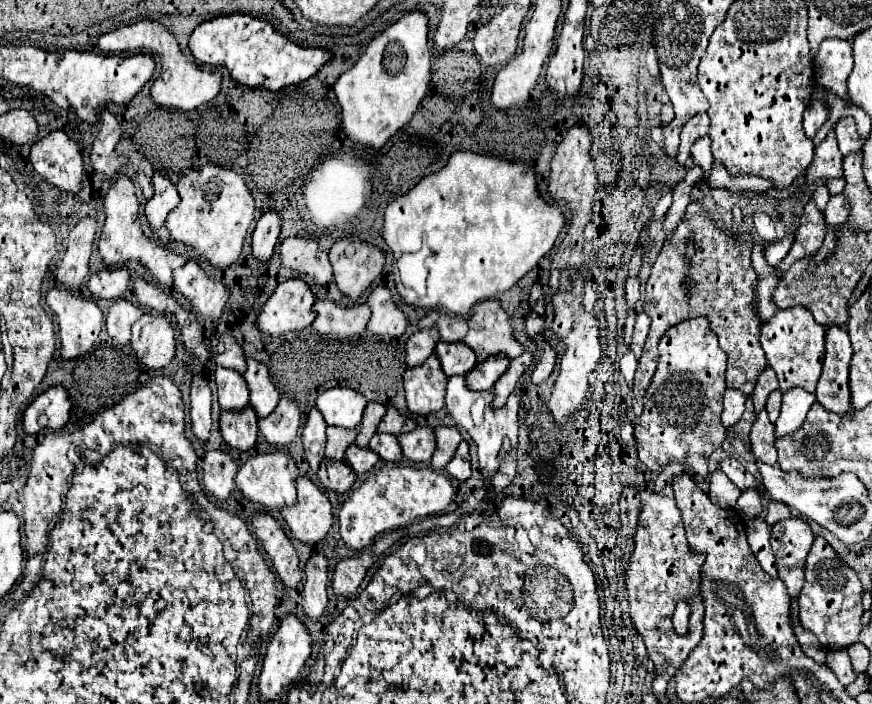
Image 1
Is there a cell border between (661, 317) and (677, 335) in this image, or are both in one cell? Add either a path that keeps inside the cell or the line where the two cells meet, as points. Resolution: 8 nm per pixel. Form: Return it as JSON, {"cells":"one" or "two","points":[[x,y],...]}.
{"cells":"two","points":[[650,383],[657,368],[660,338],[672,326],[684,320],[705,318],[709,322],[711,330],[717,334],[719,346],[727,354],[727,359]]}

